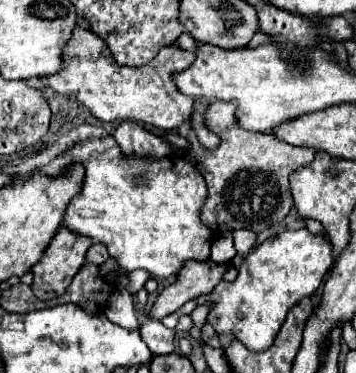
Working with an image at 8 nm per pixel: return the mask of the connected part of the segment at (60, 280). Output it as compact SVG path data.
M62 227L52 243L46 247L42 259L32 267L34 295L42 301L48 301L50 297L60 297L68 289L78 269L84 265L90 245L92 239L76 235L68 227Z

